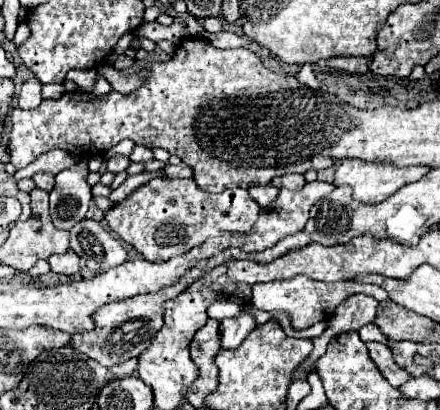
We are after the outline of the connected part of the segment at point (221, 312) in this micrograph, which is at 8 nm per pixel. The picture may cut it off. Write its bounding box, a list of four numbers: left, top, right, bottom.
[208,301,240,321]

